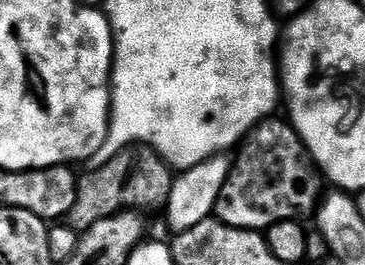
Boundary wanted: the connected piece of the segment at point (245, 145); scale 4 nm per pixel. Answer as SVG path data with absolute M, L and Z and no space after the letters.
M278 117L264 119L250 130L249 135L238 144L236 154L230 165L230 176L224 181L220 189L220 197L214 206L213 218L219 219L233 227L245 231L265 232L266 228L283 223L289 219L305 220L305 215L313 216L323 198L323 176L320 174L310 152L302 145L302 138L290 126L289 122L278 120Z

